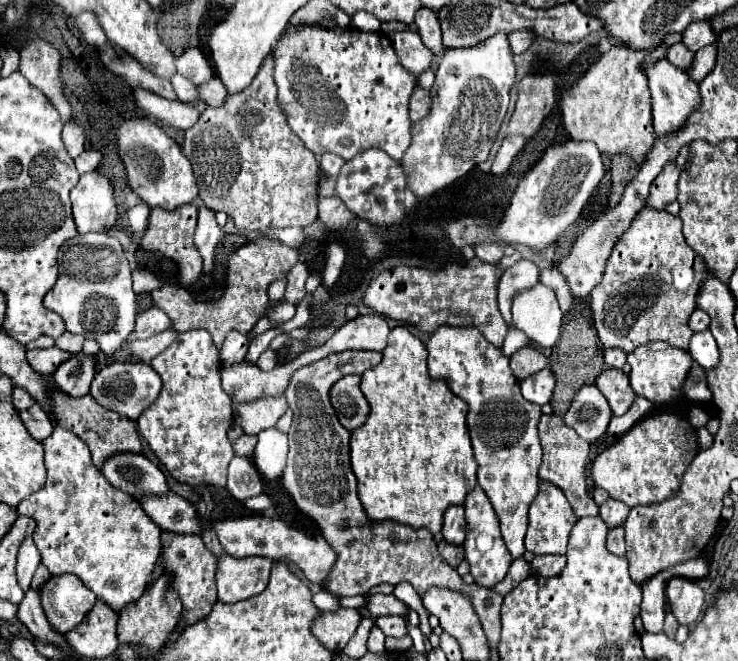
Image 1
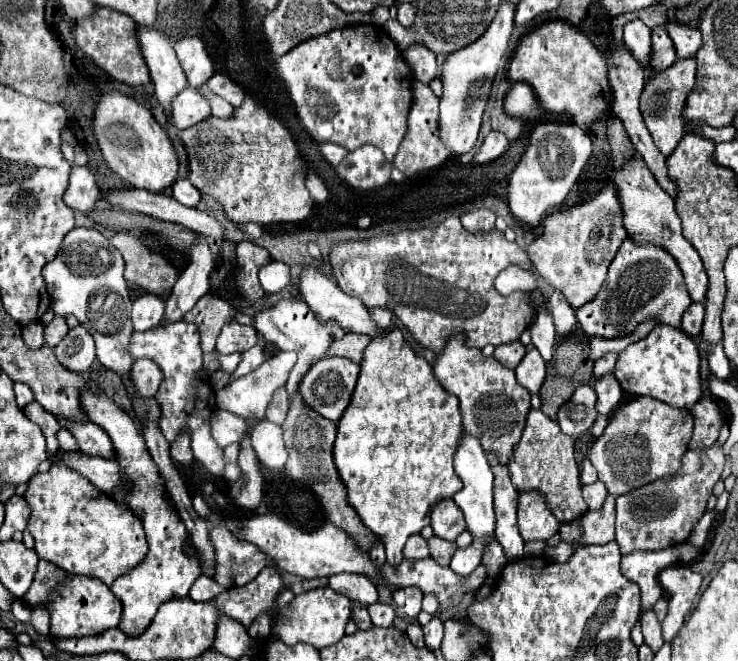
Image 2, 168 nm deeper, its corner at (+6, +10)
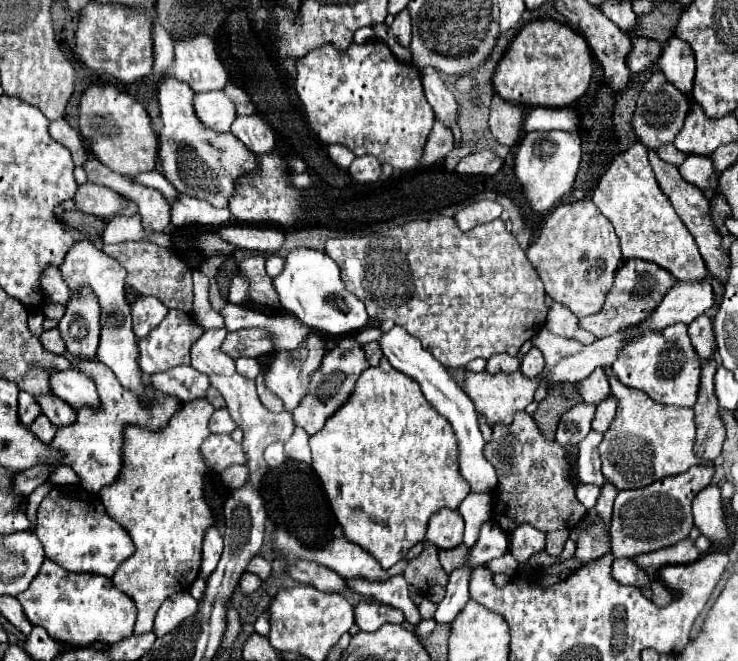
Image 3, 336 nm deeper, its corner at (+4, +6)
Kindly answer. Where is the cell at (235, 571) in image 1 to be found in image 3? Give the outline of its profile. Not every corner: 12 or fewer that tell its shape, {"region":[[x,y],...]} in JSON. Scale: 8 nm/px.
{"region":[[256,555],[246,571],[268,579],[270,563]]}

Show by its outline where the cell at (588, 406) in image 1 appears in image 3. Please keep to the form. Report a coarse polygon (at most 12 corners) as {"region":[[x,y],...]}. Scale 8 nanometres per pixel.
{"region":[[578,403],[558,423],[556,441],[578,445],[596,407]]}

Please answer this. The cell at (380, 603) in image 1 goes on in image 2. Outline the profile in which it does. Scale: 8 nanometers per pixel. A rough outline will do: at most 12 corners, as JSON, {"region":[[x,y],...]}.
{"region":[[340,573],[328,587],[360,605],[374,605],[378,589],[366,575]]}

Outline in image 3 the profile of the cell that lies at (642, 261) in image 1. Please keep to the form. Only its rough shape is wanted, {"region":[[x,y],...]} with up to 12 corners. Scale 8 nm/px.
{"region":[[642,259],[624,263],[604,309],[580,329],[608,337],[640,323],[676,279]]}

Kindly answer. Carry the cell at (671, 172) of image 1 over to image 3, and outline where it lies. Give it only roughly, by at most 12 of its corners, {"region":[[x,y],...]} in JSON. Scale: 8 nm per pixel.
{"region":[[660,71],[642,85],[632,127],[648,149],[672,143],[690,99]]}

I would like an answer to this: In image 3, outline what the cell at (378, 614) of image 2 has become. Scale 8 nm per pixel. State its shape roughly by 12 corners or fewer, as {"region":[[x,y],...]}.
{"region":[[360,601],[354,623],[362,631],[376,631],[384,623],[404,623],[396,607]]}

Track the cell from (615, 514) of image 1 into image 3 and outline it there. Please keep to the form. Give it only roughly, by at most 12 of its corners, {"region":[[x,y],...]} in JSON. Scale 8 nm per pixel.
{"region":[[576,485],[576,497],[586,509],[596,505],[598,485]]}

